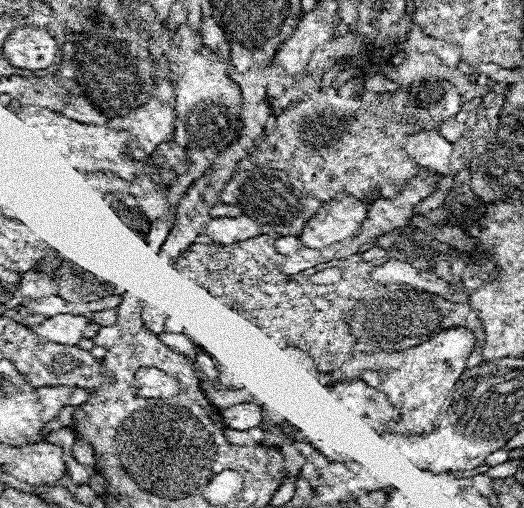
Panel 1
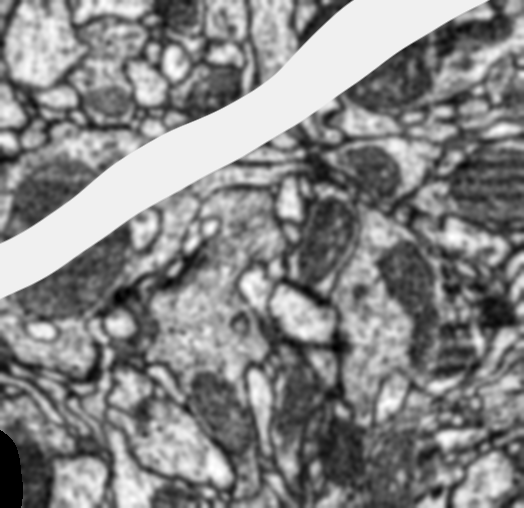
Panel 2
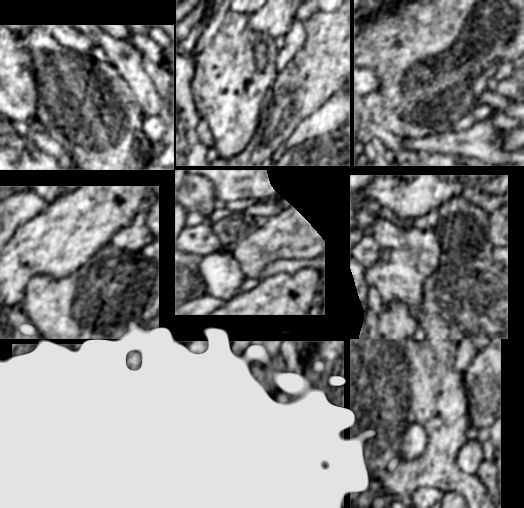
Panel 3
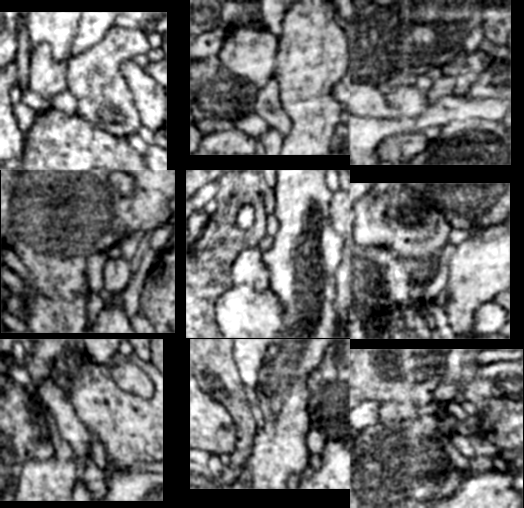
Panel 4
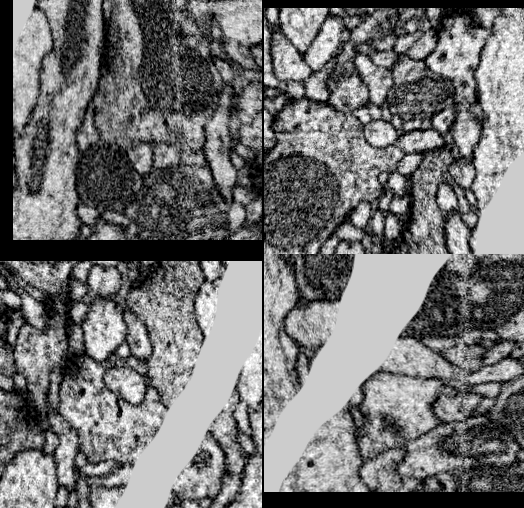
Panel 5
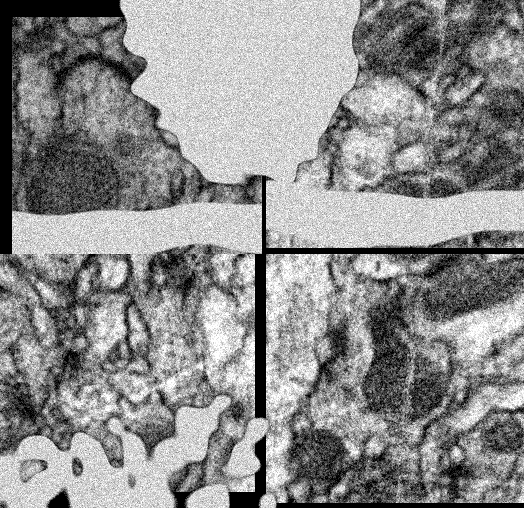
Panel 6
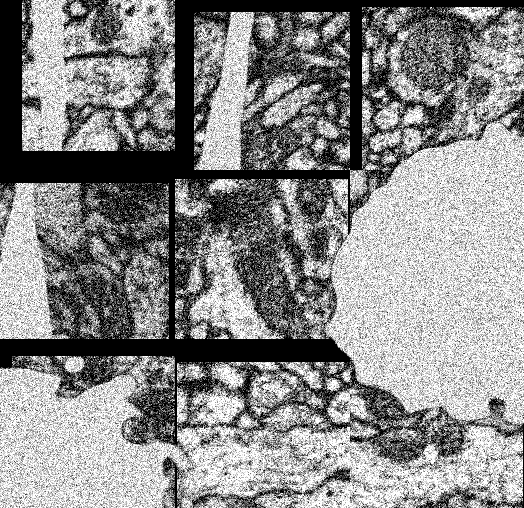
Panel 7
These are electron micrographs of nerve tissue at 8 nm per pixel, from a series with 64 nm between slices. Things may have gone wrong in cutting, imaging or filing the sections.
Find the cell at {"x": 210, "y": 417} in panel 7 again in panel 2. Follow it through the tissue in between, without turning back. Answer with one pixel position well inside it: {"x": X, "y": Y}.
{"x": 260, "y": 293}

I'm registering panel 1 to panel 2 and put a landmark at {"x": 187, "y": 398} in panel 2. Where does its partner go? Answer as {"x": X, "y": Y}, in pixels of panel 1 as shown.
{"x": 381, "y": 348}

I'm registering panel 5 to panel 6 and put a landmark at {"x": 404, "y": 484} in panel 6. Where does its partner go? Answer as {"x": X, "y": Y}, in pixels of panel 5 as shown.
{"x": 200, "y": 196}

